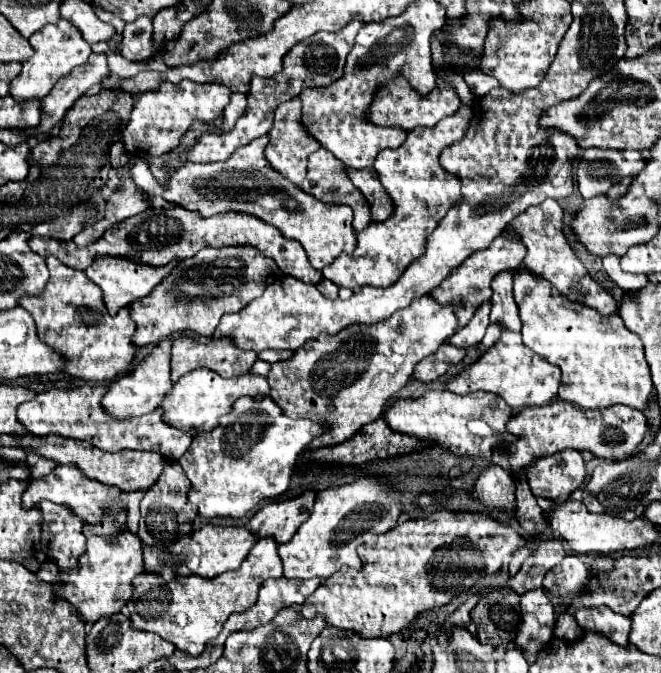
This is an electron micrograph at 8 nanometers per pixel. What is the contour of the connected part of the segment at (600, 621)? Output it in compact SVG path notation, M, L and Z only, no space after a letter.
M601 605L601 607L581 607L581 609L575 611L575 619L577 619L579 627L585 629L585 631L601 633L617 645L629 643L631 619L607 609L605 605Z

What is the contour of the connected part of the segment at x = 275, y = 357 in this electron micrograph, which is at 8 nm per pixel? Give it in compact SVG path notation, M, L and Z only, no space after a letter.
M287 349L287 351L263 351L263 353L259 353L257 357L263 359L263 361L267 361L267 363L277 363L277 361L281 361L281 359L293 357L293 353L295 353L295 351L291 351L291 349Z

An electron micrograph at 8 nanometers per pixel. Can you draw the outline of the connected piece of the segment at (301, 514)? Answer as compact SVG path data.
M305 491L285 501L271 501L253 515L247 529L257 537L275 537L277 543L287 543L311 515L313 503L315 491Z

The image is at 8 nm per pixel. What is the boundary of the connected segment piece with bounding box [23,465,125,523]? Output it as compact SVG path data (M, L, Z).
M57 465L49 475L31 481L31 485L27 487L27 491L23 495L23 507L29 509L29 507L37 505L39 501L49 499L53 503L71 507L85 523L99 523L107 515L107 509L101 507L103 503L115 503L125 509L123 495L125 495L125 491L121 491L121 489L115 489L115 487L103 485L99 481L91 481L89 477L83 477L83 473L79 473L79 469L75 469L75 465Z

